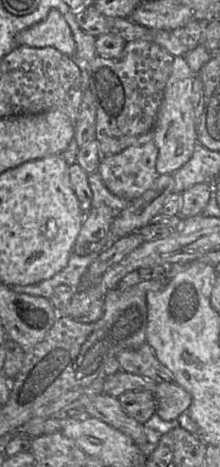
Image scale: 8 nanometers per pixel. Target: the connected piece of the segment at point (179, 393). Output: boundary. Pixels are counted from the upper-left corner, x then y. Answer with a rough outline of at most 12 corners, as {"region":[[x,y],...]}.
{"region":[[175,382],[158,384],[156,412],[164,421],[186,413],[191,395]]}

